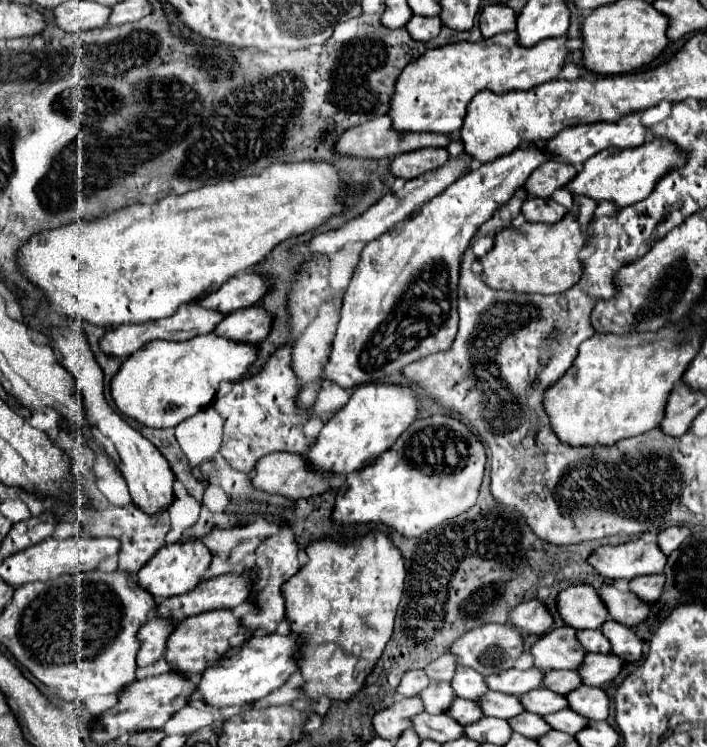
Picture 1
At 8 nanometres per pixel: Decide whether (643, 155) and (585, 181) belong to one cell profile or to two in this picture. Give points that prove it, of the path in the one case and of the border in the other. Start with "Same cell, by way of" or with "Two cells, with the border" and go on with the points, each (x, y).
Same cell, by way of (585, 179)

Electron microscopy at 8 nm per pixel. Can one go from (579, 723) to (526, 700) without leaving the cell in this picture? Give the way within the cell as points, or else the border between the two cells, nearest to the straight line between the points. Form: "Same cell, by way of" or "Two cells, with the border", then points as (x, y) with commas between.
Two cells, with the border (543, 716), (550, 715), (551, 713), (556, 713), (561, 709), (568, 708)

